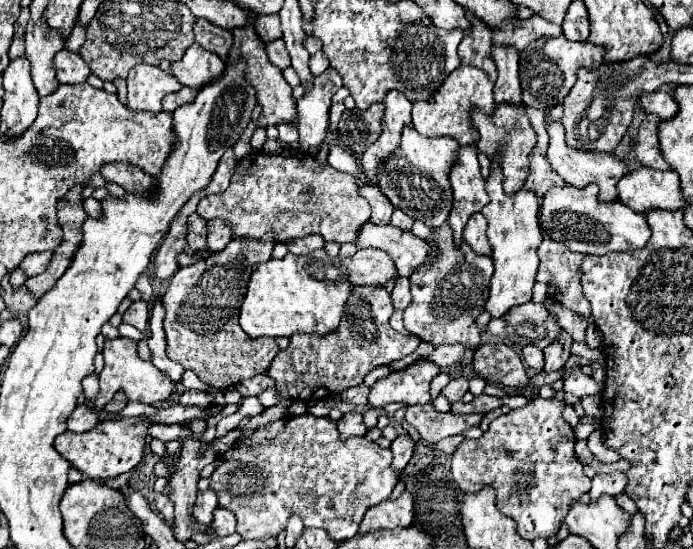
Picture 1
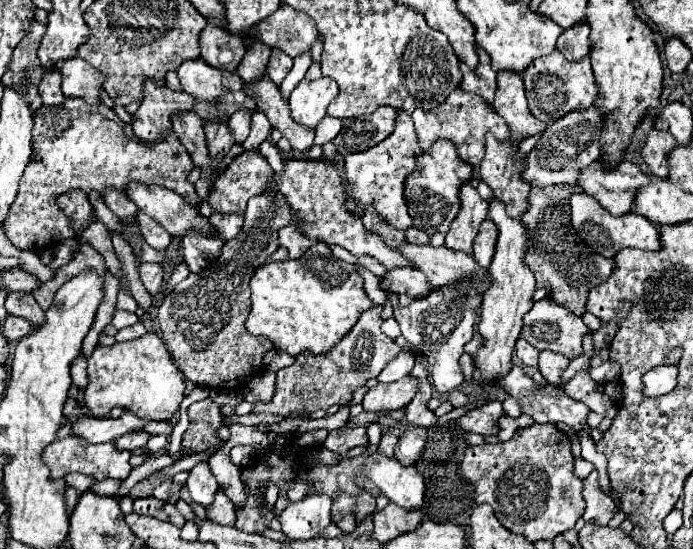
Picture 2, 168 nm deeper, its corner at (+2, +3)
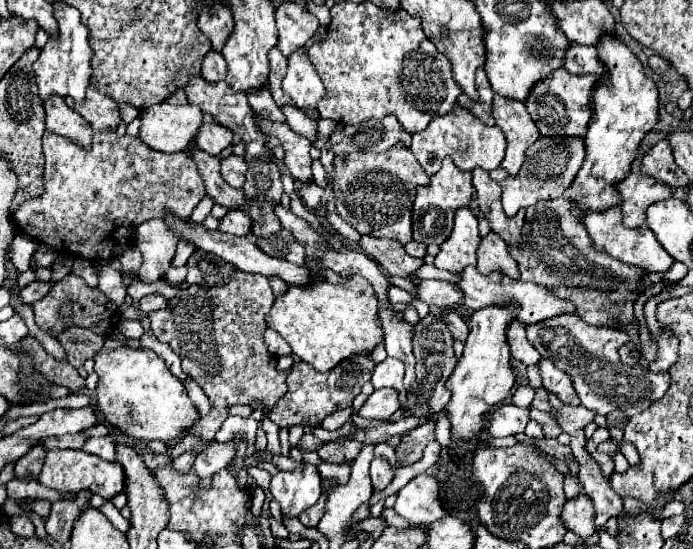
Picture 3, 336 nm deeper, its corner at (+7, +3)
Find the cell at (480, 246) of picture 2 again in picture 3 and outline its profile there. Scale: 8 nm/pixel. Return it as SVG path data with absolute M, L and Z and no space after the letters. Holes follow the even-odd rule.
M490 232L486 238L482 238L478 246L478 266L482 274L492 274L492 272L502 272L514 280L518 280L518 264L510 256L504 240Z

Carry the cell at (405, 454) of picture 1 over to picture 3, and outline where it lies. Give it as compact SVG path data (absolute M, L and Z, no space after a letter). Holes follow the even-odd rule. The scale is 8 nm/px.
M428 420L426 424L410 430L406 436L402 436L400 440L400 446L396 448L396 456L398 456L398 462L402 466L408 466L412 462L418 462L422 458L422 450L428 442L436 440L434 438L434 422Z

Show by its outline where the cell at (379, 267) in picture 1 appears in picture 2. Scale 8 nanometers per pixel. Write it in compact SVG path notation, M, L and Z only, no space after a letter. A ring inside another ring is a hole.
M405 266L387 270L385 276L379 278L379 288L393 294L409 294L411 298L425 296L427 292L433 290L423 272Z

